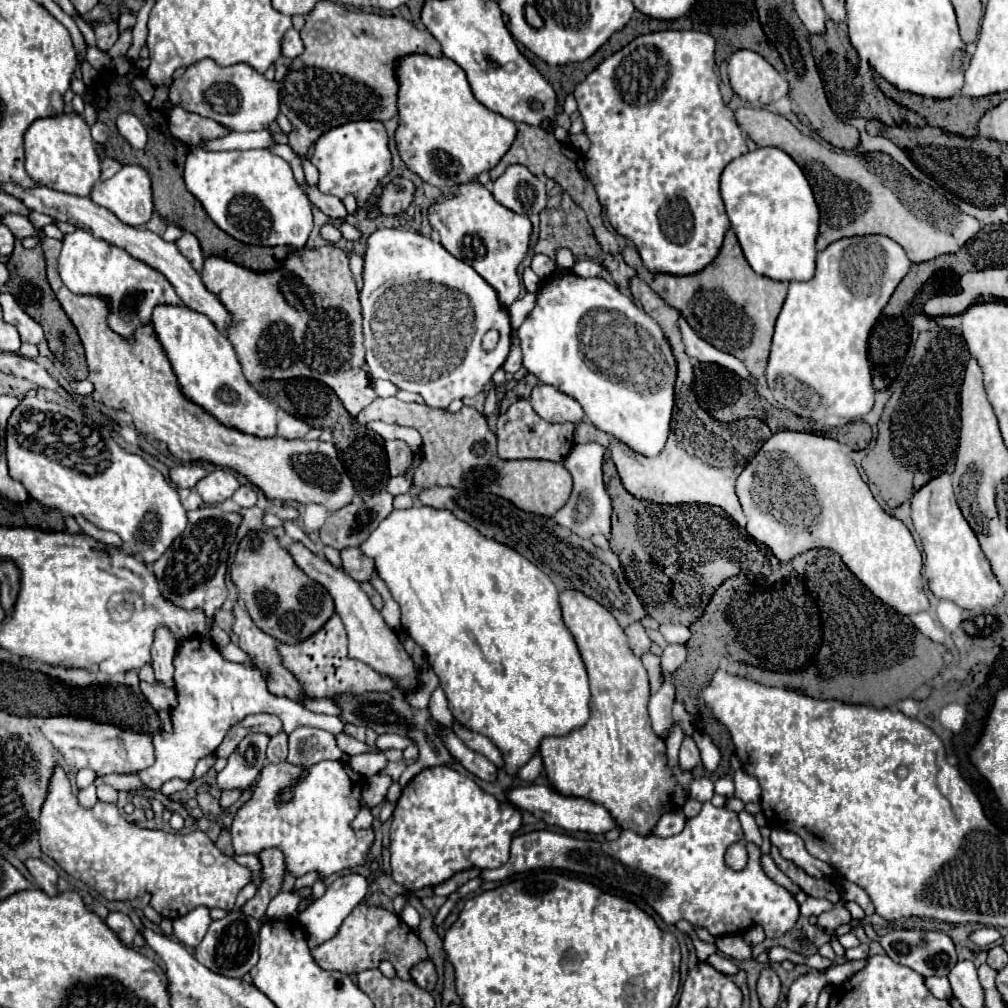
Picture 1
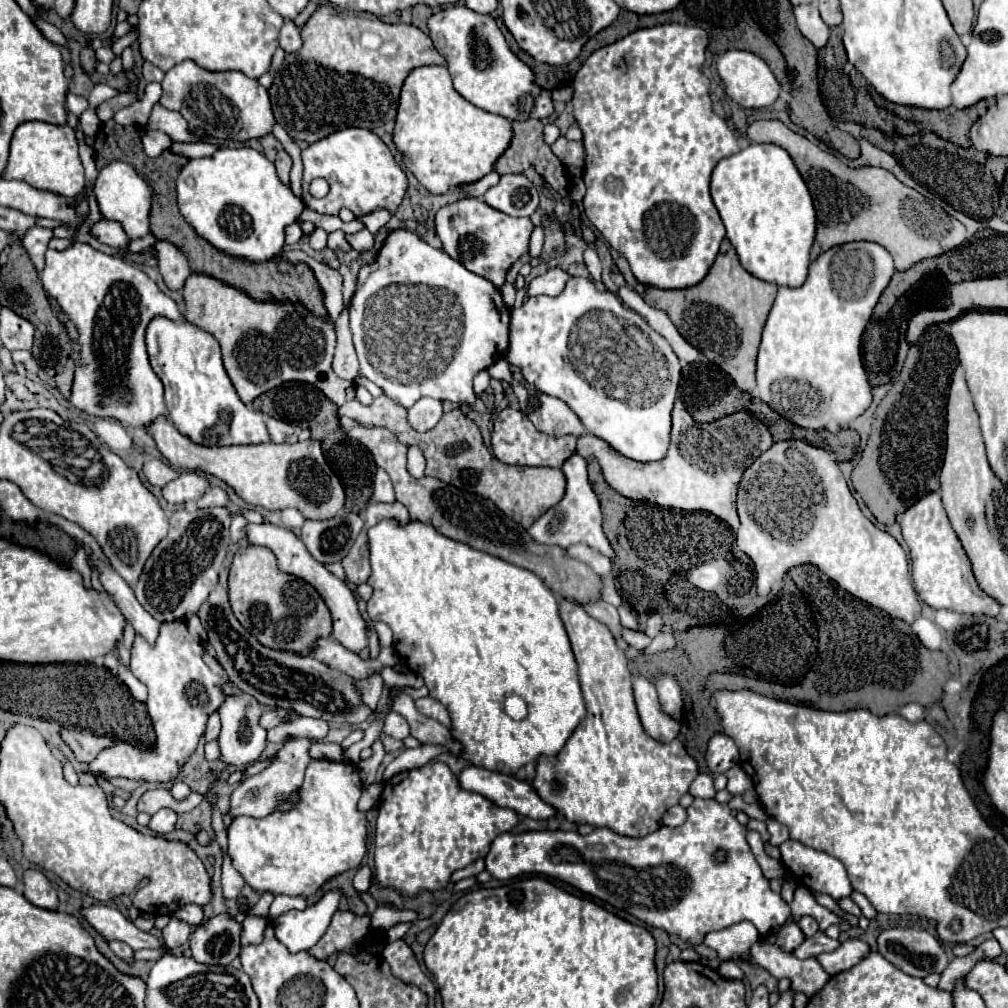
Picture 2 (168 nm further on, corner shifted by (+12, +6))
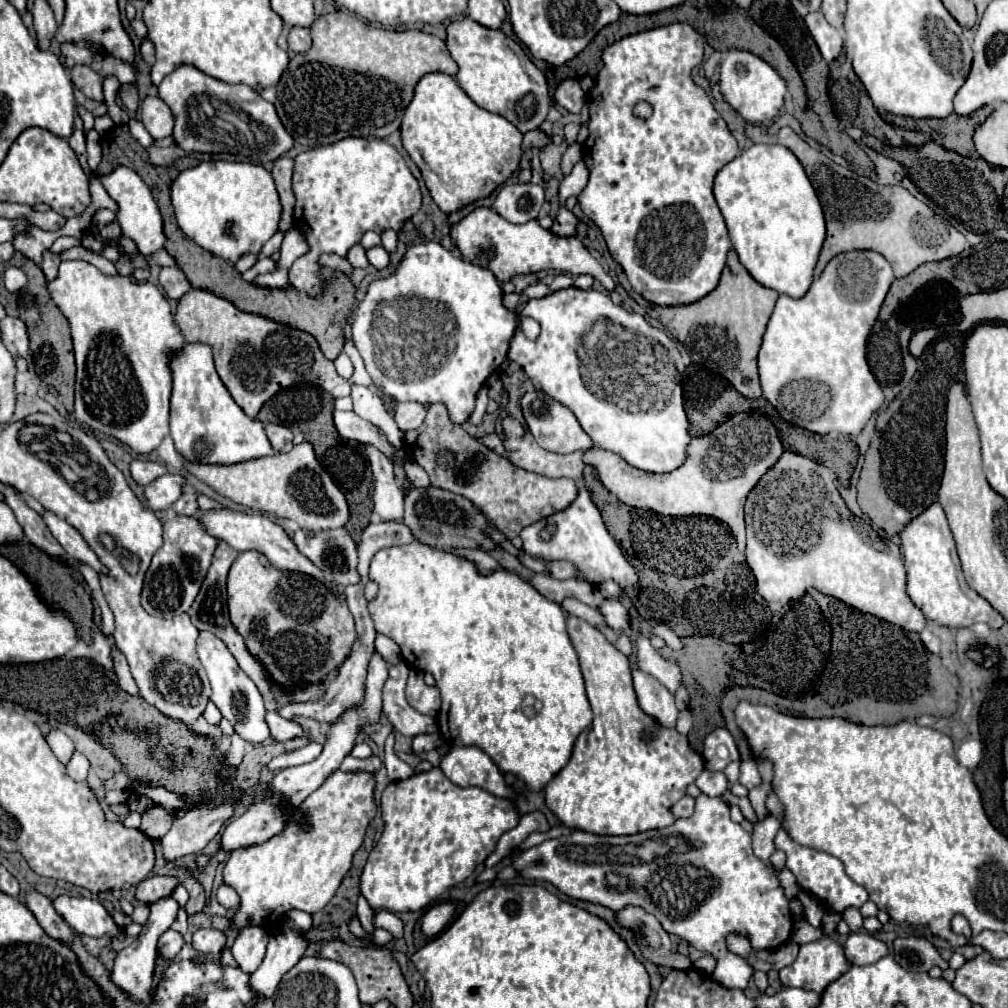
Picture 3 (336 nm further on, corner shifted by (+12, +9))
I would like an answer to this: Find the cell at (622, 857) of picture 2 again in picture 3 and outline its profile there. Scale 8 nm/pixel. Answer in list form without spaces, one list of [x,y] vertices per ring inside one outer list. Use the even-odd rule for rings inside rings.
[[[700,794],[700,796],[696,798],[696,808],[694,808],[694,814],[692,814],[690,818],[676,820],[672,826],[666,826],[666,828],[662,828],[662,830],[648,830],[648,832],[640,832],[640,834],[634,834],[634,836],[600,836],[600,834],[592,834],[592,832],[584,832],[584,830],[574,830],[570,836],[560,836],[560,838],[544,840],[542,844],[532,846],[532,848],[528,848],[528,850],[520,850],[520,852],[512,850],[512,852],[510,852],[510,866],[512,866],[522,878],[552,882],[560,892],[564,892],[566,896],[576,898],[576,900],[588,900],[588,902],[594,902],[594,904],[602,904],[602,906],[612,908],[612,910],[616,910],[616,912],[618,912],[618,910],[624,910],[624,906],[640,906],[640,908],[644,908],[646,912],[650,912],[650,914],[656,916],[656,920],[662,924],[662,928],[664,928],[668,934],[676,934],[676,936],[680,936],[682,940],[686,940],[690,946],[694,946],[696,950],[702,950],[702,952],[712,954],[712,956],[718,960],[716,970],[712,972],[712,978],[714,978],[718,984],[722,984],[724,988],[742,988],[742,990],[744,990],[744,988],[748,986],[750,976],[754,974],[754,970],[746,964],[744,958],[734,956],[734,954],[730,954],[730,952],[726,950],[726,944],[724,944],[726,934],[736,932],[736,934],[740,934],[740,936],[746,936],[746,938],[752,942],[752,946],[754,946],[756,950],[770,950],[770,948],[774,950],[774,948],[778,948],[778,946],[782,946],[784,942],[790,940],[792,920],[790,920],[790,910],[788,910],[788,898],[784,896],[784,890],[782,890],[782,886],[780,886],[780,882],[778,882],[778,876],[776,876],[770,868],[766,868],[766,866],[754,856],[750,834],[748,834],[740,824],[736,824],[736,822],[730,820],[730,808],[728,808],[728,804],[722,802],[722,798],[710,798],[710,796],[706,796],[706,794]],[[678,844],[684,846],[686,850],[684,850],[684,852],[678,852],[678,850],[676,850]]]

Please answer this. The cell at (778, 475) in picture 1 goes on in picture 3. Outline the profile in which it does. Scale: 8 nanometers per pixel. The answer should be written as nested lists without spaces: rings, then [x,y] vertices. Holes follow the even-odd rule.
[[[784,450],[768,474],[750,490],[746,498],[746,562],[756,576],[756,590],[766,602],[786,604],[798,600],[808,588],[818,588],[820,592],[842,600],[844,604],[858,608],[860,612],[874,614],[890,624],[902,626],[904,630],[920,632],[926,624],[924,614],[916,610],[916,604],[906,594],[906,570],[900,556],[900,548],[866,524],[864,518],[854,516],[836,486],[836,474],[802,454]]]

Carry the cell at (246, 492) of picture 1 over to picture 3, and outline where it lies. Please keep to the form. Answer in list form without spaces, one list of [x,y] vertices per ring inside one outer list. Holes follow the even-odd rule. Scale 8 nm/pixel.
[[[196,490],[184,492],[180,496],[180,500],[176,500],[176,504],[172,504],[172,512],[184,514],[184,516],[198,516],[198,512],[200,512],[198,496],[200,496],[200,492],[196,492]]]

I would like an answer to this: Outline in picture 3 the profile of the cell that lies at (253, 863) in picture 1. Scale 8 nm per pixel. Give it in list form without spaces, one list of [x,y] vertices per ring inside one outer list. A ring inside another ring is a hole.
[[[244,926],[232,944],[232,956],[238,962],[238,966],[252,974],[264,958],[266,952],[266,942],[268,942],[268,930],[262,926]]]

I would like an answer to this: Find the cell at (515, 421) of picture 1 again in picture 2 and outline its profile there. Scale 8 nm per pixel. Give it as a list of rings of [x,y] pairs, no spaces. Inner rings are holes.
[[[506,407],[498,413],[494,421],[492,431],[492,451],[496,459],[508,465],[530,465],[530,467],[562,467],[566,459],[570,459],[576,453],[576,437],[564,435],[564,437],[548,437],[546,433],[540,433],[520,411]]]

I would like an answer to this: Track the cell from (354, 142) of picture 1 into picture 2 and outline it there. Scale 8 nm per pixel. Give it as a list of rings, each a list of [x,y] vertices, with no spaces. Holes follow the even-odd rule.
[[[350,127],[312,143],[302,151],[302,163],[302,201],[308,209],[322,215],[338,215],[344,207],[356,217],[368,215],[376,209],[386,209],[390,215],[394,215],[408,191],[408,179],[402,167],[394,161],[384,141],[368,129]],[[314,177],[324,177],[330,185],[330,191],[324,199],[314,199],[308,193],[308,185]]]

